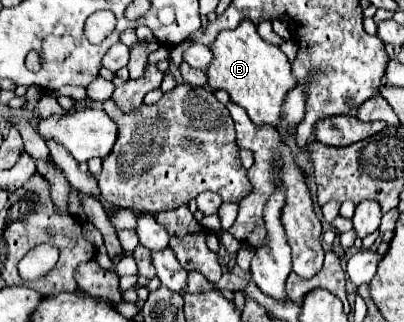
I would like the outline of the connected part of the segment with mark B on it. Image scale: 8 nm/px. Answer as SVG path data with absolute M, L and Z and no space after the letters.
M244 18L234 30L220 30L216 40L210 44L212 62L206 68L206 78L212 90L226 90L238 106L242 106L254 124L272 124L280 122L280 104L296 82L292 76L292 64L286 54L262 40L256 32L256 26Z

